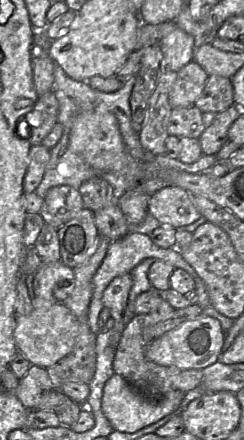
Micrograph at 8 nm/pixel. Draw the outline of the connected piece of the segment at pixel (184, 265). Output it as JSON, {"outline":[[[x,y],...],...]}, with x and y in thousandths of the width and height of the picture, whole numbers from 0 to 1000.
{"outline":[[[607,482],[590,500],[566,514],[537,516],[533,527],[516,536],[451,552],[439,575],[377,636],[381,666],[361,702],[361,739],[373,752],[389,759],[410,752],[402,720],[426,698],[418,689],[418,670],[434,652],[471,630],[504,625],[512,620],[533,620],[557,602],[566,602],[582,591],[598,586],[664,591],[697,600],[713,609],[758,614],[799,639],[795,659],[811,670],[807,691],[832,702],[832,707],[865,695],[861,677],[832,636],[811,627],[791,607],[758,593],[758,589],[742,580],[742,570],[721,564],[660,564],[631,555],[623,543],[615,541],[611,534],[619,532],[619,527],[635,523],[652,511],[652,502]]]}

